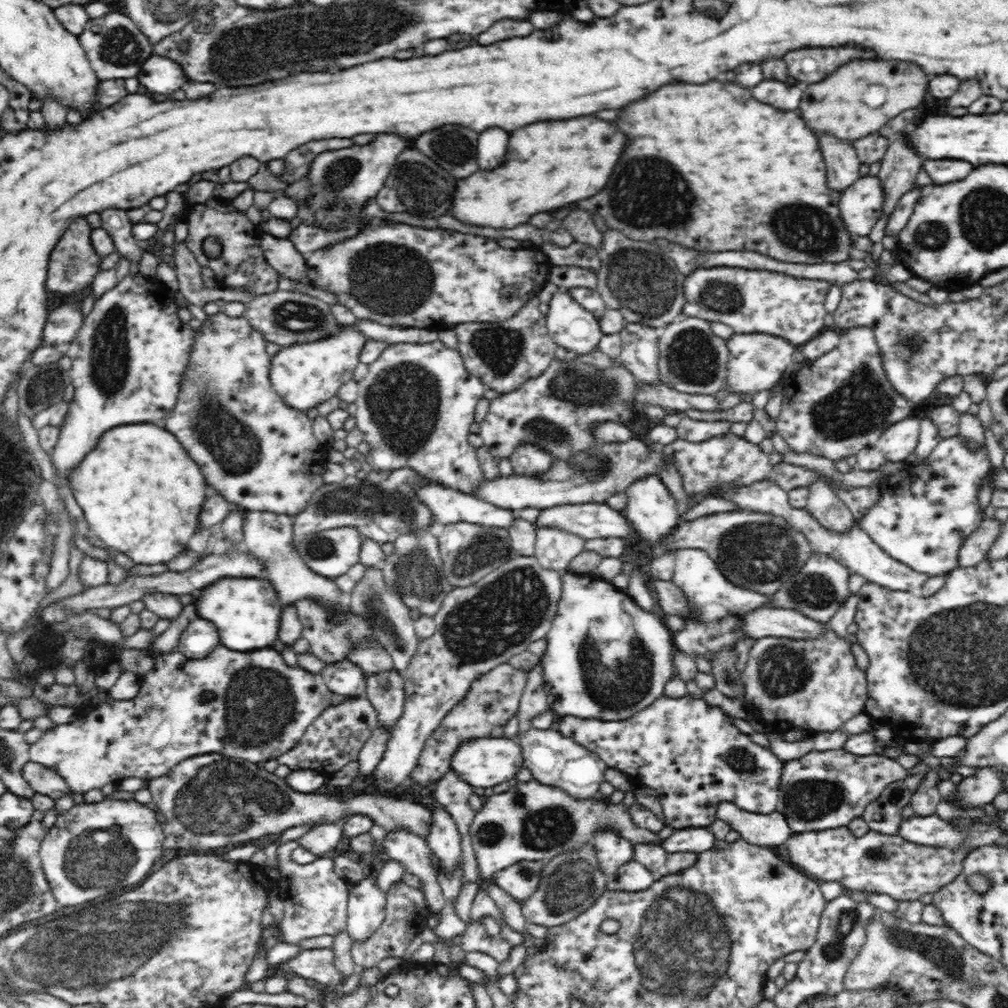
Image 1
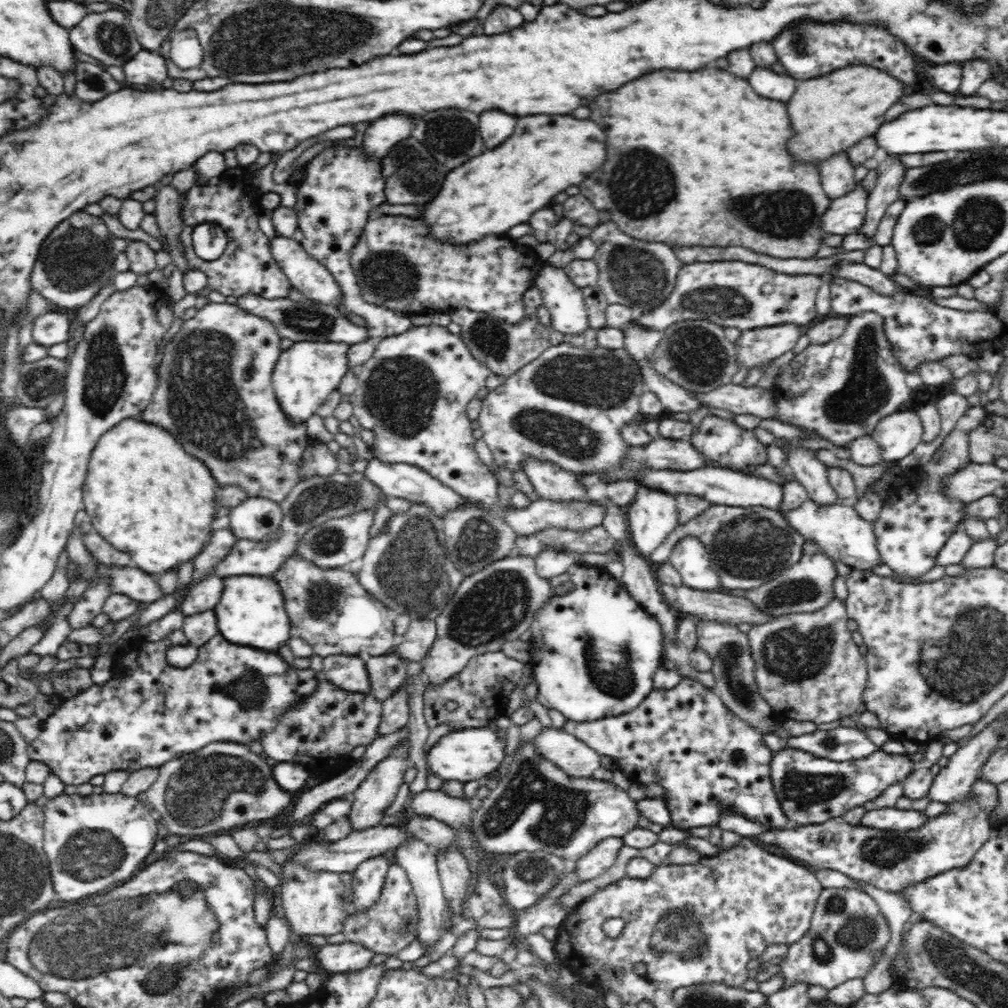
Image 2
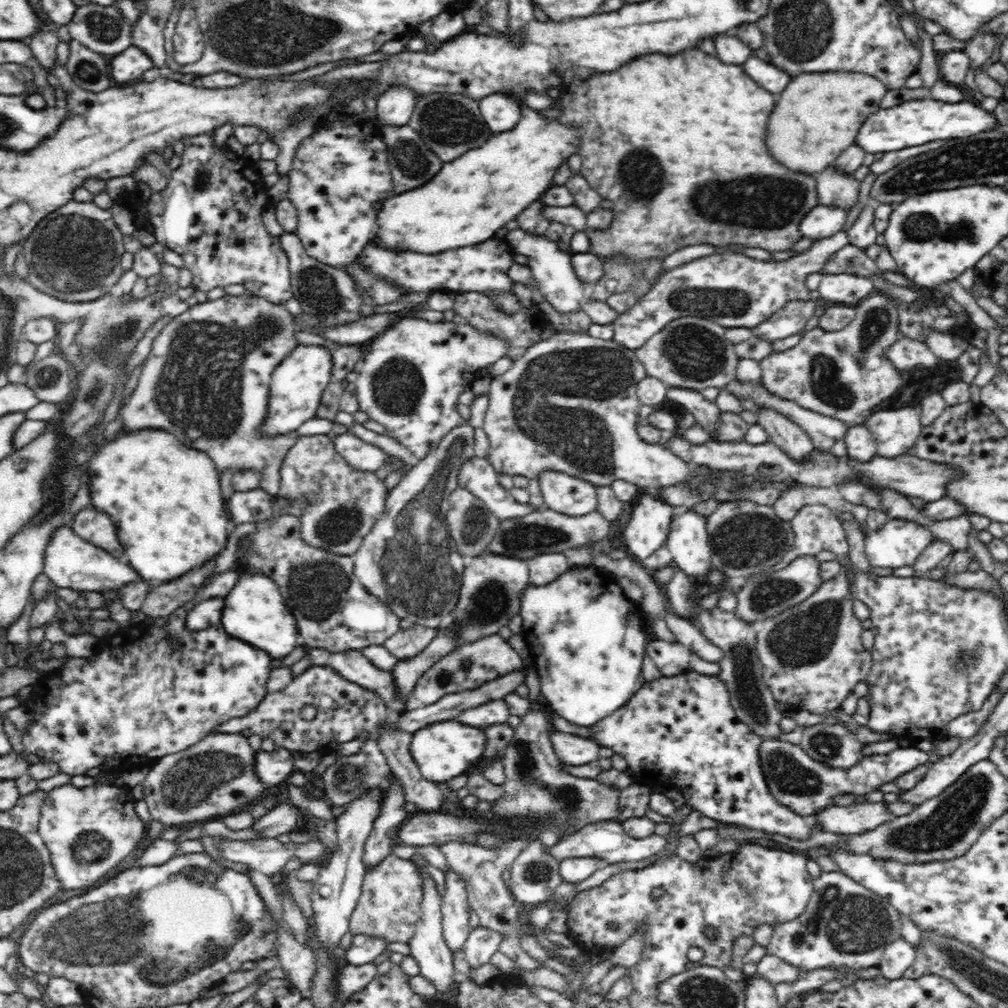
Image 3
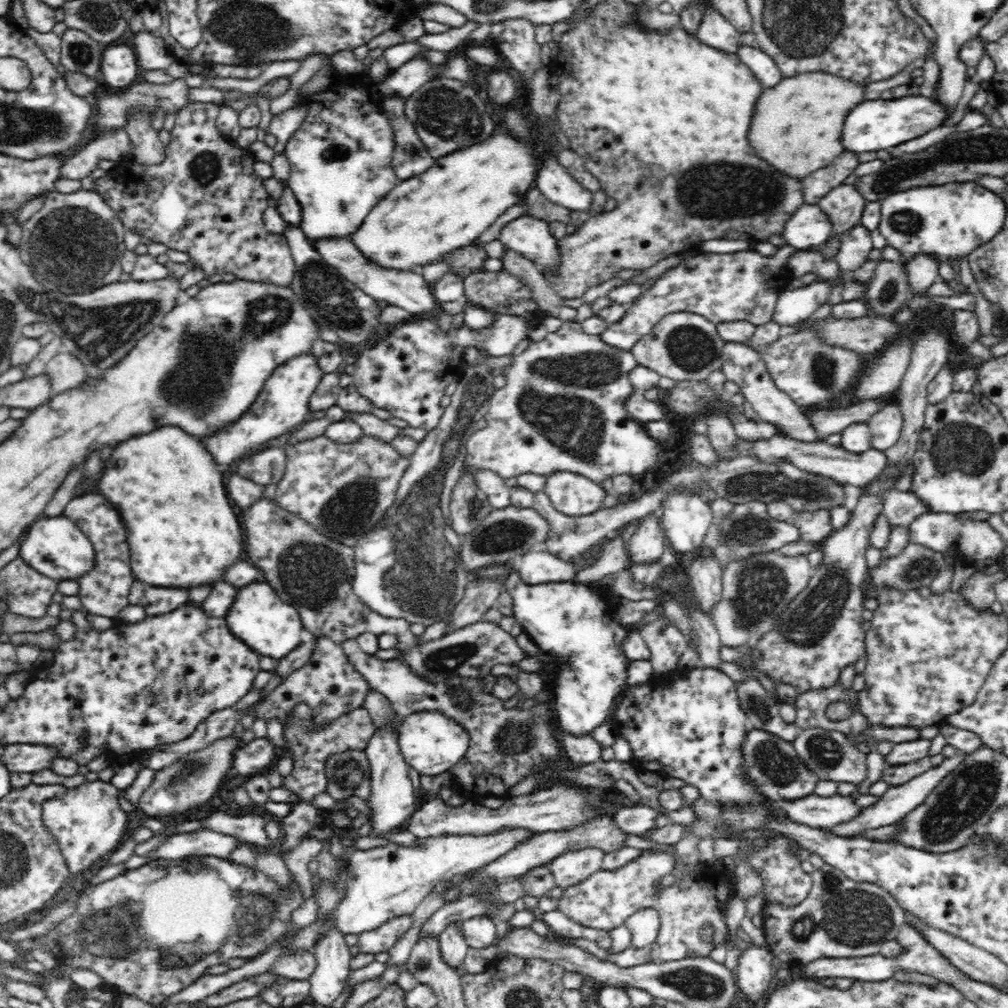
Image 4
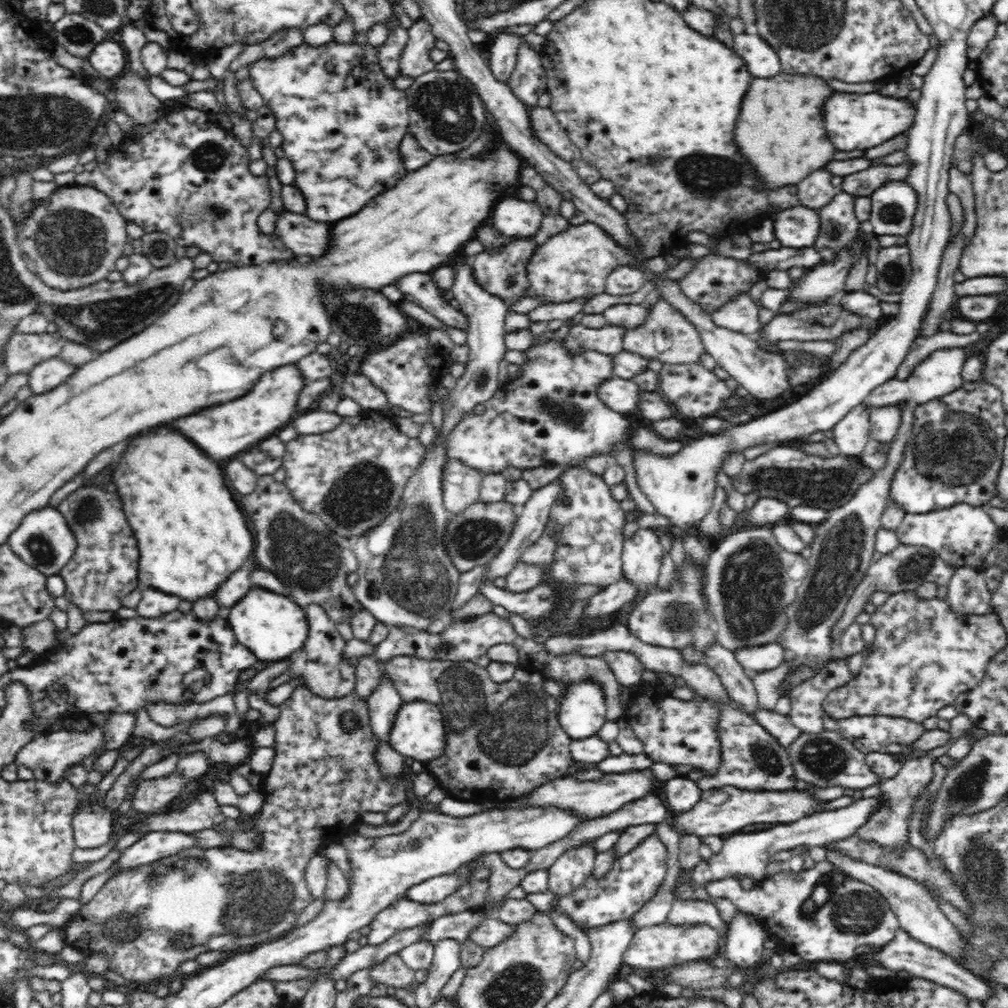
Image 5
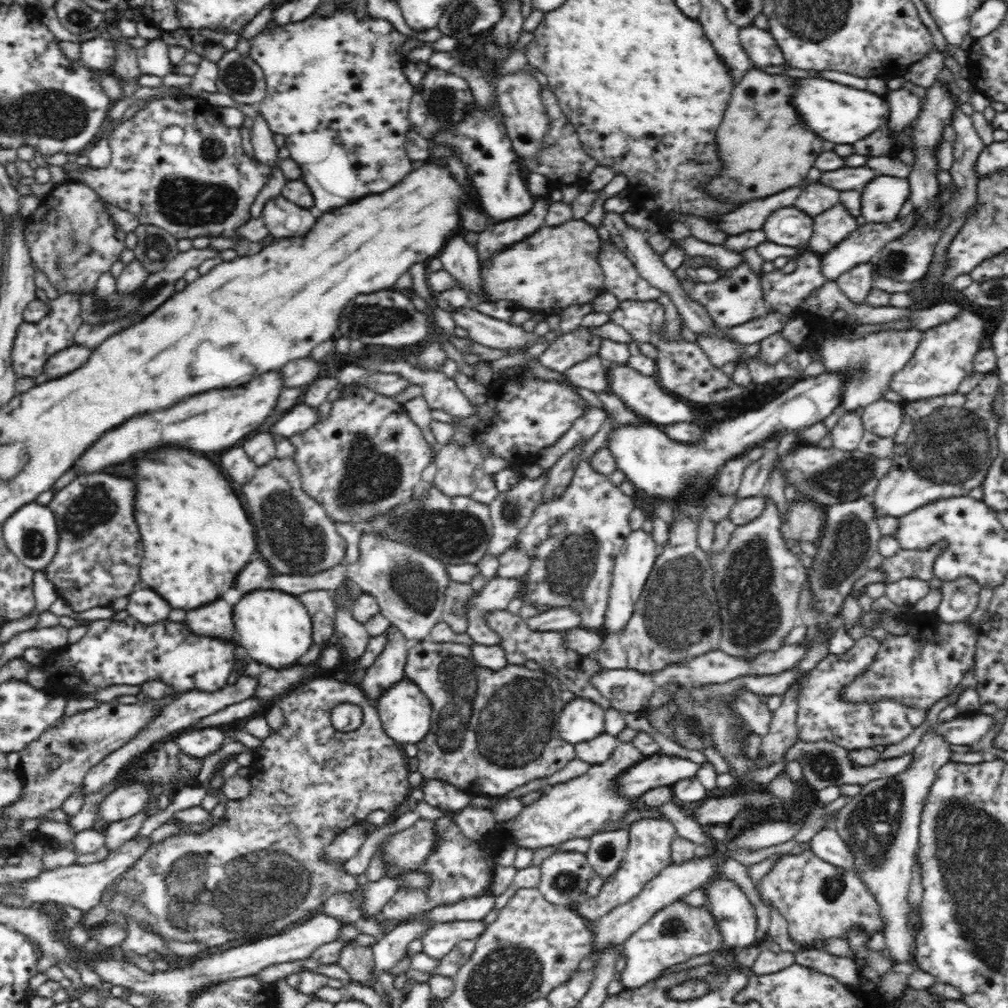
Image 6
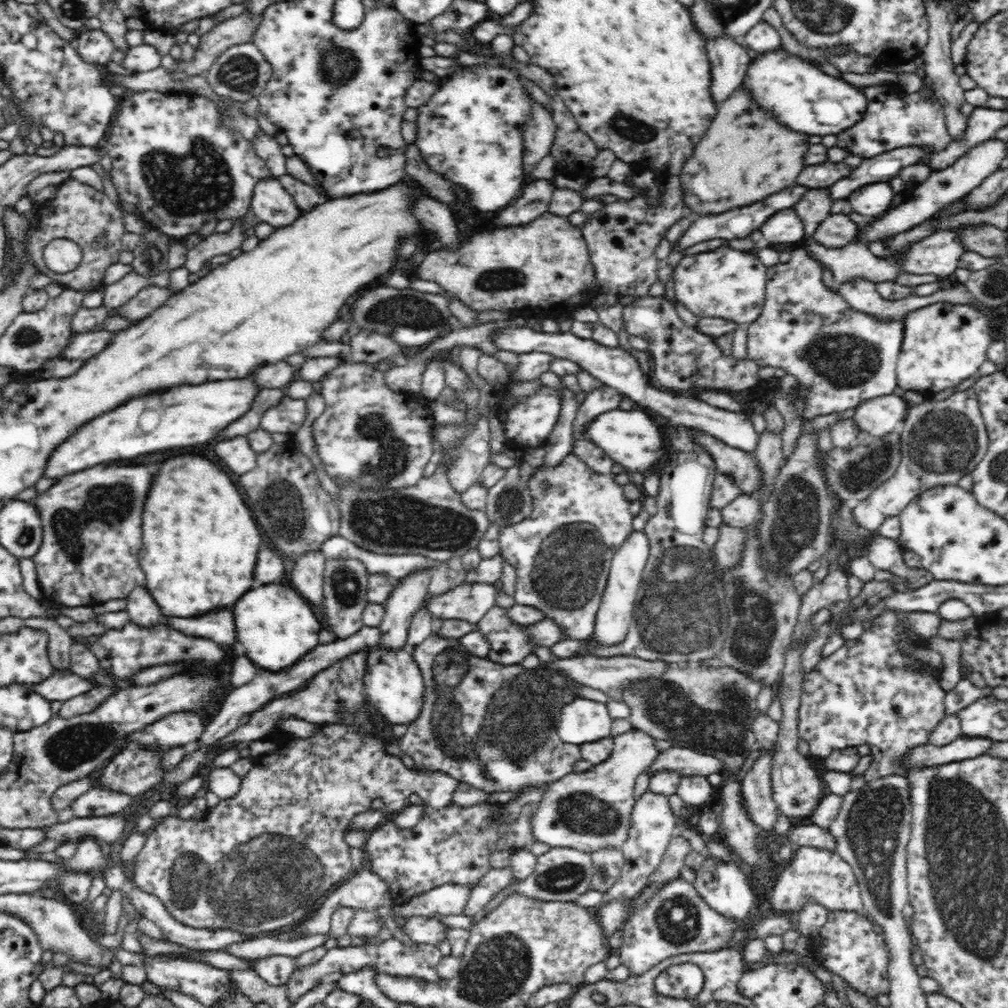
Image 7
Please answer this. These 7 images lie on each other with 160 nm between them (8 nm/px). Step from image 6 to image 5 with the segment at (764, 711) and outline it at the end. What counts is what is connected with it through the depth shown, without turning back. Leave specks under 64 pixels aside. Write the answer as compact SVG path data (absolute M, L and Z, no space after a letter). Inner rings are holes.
M710 645L703 658L703 662L720 677L734 704L752 715L760 707L757 690L751 676L736 660L734 653L726 647Z

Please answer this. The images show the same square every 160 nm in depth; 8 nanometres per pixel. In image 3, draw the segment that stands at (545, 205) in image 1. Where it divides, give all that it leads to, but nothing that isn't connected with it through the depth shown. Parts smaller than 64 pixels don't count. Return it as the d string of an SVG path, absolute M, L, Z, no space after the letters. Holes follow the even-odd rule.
M524 106L514 130L496 134L482 148L468 150L458 160L444 164L426 186L382 201L384 206L376 216L376 240L384 244L381 248L398 250L398 254L402 254L400 250L438 254L484 242L504 224L516 220L530 202L542 198L552 186L554 170L578 153L578 142L580 133L570 125L542 117Z

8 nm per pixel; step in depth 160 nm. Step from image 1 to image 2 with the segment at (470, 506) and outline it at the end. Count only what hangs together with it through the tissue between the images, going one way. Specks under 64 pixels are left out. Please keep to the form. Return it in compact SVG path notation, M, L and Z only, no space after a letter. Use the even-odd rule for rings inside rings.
M372 456L366 464L366 470L361 472L371 480L374 485L377 485L382 493L386 496L404 499L412 503L426 505L432 509L432 513L440 519L444 519L451 511L456 511L465 503L470 502L462 496L459 496L453 489L441 484L439 480L433 478L425 470L418 468L412 464L396 464L395 462L382 462L375 456Z

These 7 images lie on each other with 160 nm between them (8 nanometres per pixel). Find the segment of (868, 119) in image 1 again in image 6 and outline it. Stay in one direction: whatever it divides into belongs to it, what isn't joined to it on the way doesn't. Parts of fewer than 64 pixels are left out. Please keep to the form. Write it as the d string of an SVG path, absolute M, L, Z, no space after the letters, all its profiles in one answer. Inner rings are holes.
M751 69L731 91L730 104L716 134L716 144L724 162L724 170L708 184L712 194L724 194L736 202L750 202L766 198L786 188L798 186L814 158L822 154L824 140L810 134L802 122L794 122L794 110L786 106L786 76L771 76L759 69ZM726 180L744 182L742 188L726 186Z

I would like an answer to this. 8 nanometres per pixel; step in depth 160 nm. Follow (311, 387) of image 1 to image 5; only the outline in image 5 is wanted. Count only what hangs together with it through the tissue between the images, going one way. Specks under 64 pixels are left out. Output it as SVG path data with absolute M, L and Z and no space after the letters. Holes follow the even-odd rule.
M284 365L262 374L251 390L234 399L234 402L180 418L170 426L196 442L198 448L214 460L238 458L243 451L272 435L277 435L282 428L290 425L300 413L296 402L305 383L298 365Z

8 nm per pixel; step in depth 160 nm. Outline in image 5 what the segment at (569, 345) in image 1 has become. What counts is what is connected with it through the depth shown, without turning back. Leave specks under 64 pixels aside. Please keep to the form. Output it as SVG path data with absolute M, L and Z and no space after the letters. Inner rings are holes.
M508 194L496 204L492 222L494 228L500 230L506 238L514 238L515 235L529 237L540 230L543 216L541 206L536 201L524 202Z

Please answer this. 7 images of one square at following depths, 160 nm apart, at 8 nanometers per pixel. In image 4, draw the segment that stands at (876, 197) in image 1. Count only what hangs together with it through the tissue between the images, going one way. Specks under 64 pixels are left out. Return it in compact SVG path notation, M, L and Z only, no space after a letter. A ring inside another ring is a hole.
M805 202L791 216L784 230L784 238L791 248L805 250L824 246L832 236L830 217L824 213L819 204Z

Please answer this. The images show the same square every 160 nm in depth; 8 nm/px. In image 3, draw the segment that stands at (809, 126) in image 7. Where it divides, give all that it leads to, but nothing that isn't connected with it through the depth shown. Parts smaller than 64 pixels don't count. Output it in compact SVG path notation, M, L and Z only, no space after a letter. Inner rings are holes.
M910 100L894 108L878 110L876 114L872 114L860 128L856 144L862 146L864 151L875 155L876 152L885 153L920 146L932 140L946 140L946 138L952 140L952 138L964 138L972 134L978 135L978 132L988 132L998 127L994 114L978 106L980 105L976 102L966 101L948 104L940 100Z

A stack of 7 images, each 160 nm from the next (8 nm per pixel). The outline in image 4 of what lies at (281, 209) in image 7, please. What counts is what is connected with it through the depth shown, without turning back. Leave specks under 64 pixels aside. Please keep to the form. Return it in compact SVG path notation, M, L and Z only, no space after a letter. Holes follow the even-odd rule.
M348 237L326 238L326 240L316 240L311 244L329 265L340 271L341 276L363 290L368 296L376 300L384 300L388 305L399 306L406 312L413 314L414 317L418 314L430 314L436 310L438 303L433 295L433 287L425 282L420 274L382 268L374 270L374 266L370 266L370 260L363 258L362 253L359 252L358 248L355 248Z

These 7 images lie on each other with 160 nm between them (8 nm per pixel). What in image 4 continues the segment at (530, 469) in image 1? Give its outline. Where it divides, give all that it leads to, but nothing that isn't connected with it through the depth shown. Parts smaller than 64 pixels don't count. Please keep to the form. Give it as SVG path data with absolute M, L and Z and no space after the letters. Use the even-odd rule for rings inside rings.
M558 471L546 478L546 487L543 492L549 497L552 507L570 517L583 517L598 513L602 510L602 502L606 496L605 488L594 483L584 475L574 474L573 471Z

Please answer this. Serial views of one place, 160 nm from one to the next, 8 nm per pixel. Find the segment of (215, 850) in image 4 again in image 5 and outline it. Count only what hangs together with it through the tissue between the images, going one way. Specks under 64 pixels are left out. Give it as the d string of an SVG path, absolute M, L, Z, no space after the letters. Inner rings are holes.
M152 831L144 835L139 841L122 850L114 864L119 863L119 870L113 875L138 866L152 865L160 858L166 858L184 847L200 847L194 835L181 832Z

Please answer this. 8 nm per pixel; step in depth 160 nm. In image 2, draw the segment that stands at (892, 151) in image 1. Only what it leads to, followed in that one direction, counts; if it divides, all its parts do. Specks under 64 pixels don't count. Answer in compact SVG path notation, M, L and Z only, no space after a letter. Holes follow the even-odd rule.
M880 158L876 169L876 184L866 200L866 216L860 232L864 237L873 237L886 212L886 208L895 200L900 199L900 182L906 174L906 166L898 162L898 158Z

